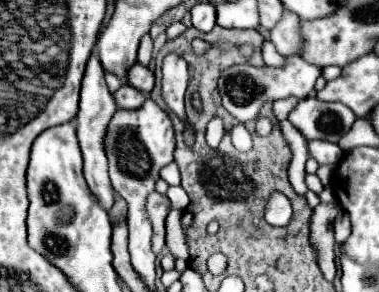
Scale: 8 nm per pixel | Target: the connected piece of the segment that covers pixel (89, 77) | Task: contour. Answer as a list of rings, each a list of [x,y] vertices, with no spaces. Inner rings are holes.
[[[93,52],[87,62],[85,76],[83,76],[81,102],[79,102],[79,112],[77,112],[75,120],[77,120],[77,138],[79,138],[83,160],[85,160],[85,180],[89,184],[89,188],[93,190],[93,194],[103,204],[103,208],[107,208],[107,210],[113,206],[113,188],[111,188],[111,180],[109,180],[109,172],[107,172],[105,134],[107,134],[107,124],[113,114],[115,114],[115,100],[111,98],[111,92],[105,84],[105,76],[103,76],[103,68],[99,64],[99,58]]]

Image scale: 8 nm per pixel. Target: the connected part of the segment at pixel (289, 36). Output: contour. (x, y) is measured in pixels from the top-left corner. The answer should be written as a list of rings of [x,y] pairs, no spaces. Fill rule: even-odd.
[[[285,12],[283,20],[271,30],[271,42],[283,56],[301,56],[301,18]]]

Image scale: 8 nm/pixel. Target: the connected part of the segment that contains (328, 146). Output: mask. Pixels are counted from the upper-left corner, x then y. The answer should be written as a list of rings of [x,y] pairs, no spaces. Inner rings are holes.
[[[311,140],[309,142],[309,150],[311,150],[311,156],[321,164],[337,164],[341,158],[343,158],[343,150],[333,144],[333,142],[325,142],[325,140]]]

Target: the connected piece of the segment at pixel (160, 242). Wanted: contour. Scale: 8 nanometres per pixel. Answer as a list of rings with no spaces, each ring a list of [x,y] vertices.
[[[153,192],[147,202],[147,214],[153,222],[153,252],[159,254],[165,248],[165,218],[171,210],[171,202],[167,194],[159,192]]]

